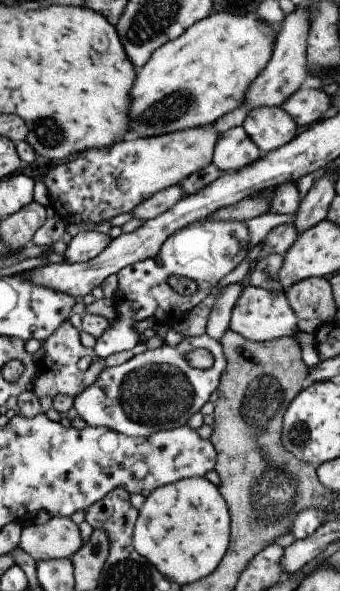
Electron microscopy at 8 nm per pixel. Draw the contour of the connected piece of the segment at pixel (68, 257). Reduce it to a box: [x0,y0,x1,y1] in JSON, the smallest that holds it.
[62,227,111,263]

